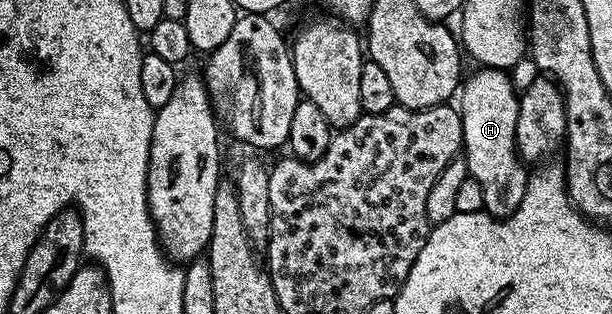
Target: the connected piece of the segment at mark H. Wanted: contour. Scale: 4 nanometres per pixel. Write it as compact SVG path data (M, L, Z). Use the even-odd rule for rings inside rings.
M478 68L474 75L465 79L464 85L460 90L460 113L462 116L462 150L466 160L466 168L469 177L480 184L484 191L484 210L494 218L506 218L516 208L520 208L520 200L524 200L526 191L526 179L528 170L520 161L517 142L516 124L519 91L516 89L513 77L505 70L492 70L489 68Z

